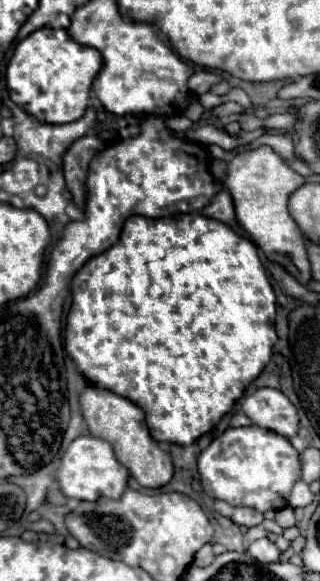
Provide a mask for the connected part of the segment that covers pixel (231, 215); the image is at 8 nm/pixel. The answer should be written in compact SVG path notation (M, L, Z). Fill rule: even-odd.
M225 189L219 191L213 197L213 201L205 207L203 213L207 217L211 217L211 219L217 219L217 221L233 227L233 229L237 227L237 217L235 217L235 211L233 211L233 201L231 201L231 195Z

